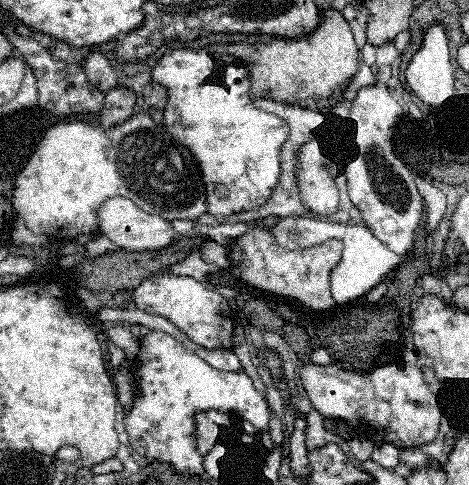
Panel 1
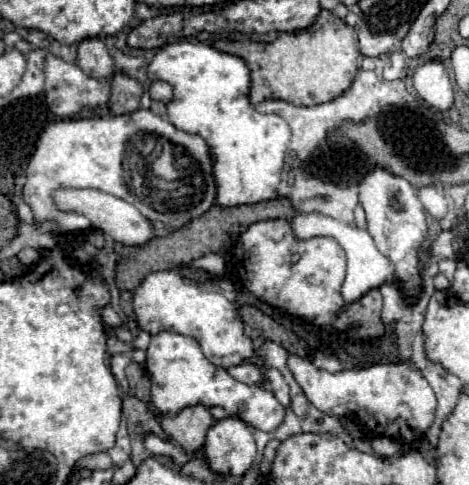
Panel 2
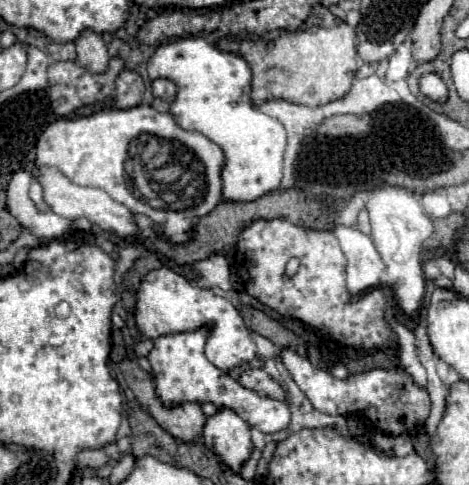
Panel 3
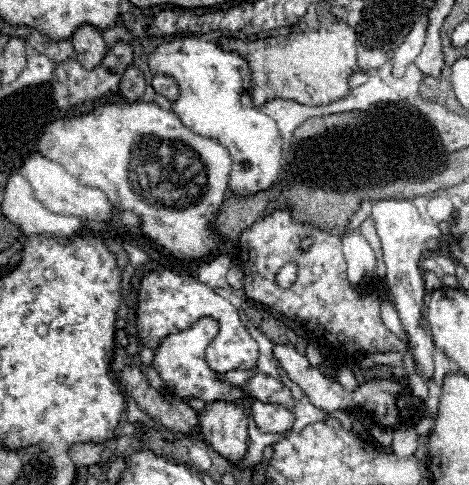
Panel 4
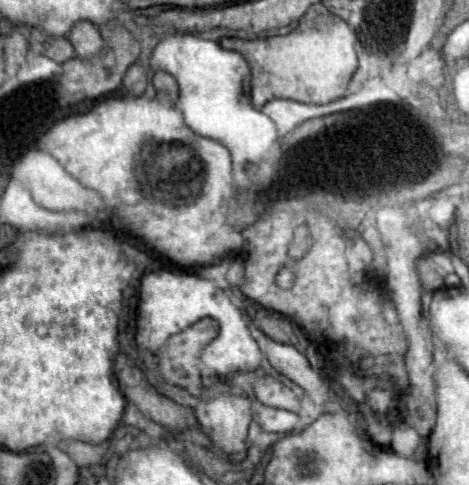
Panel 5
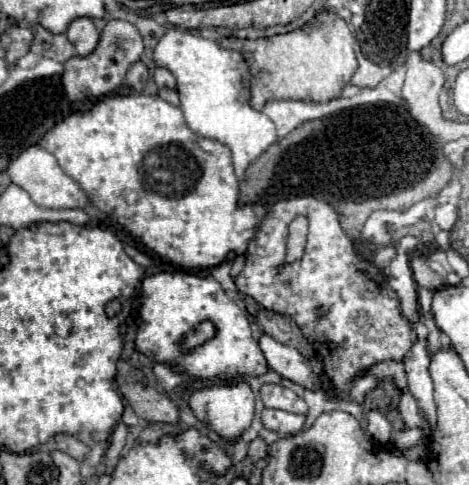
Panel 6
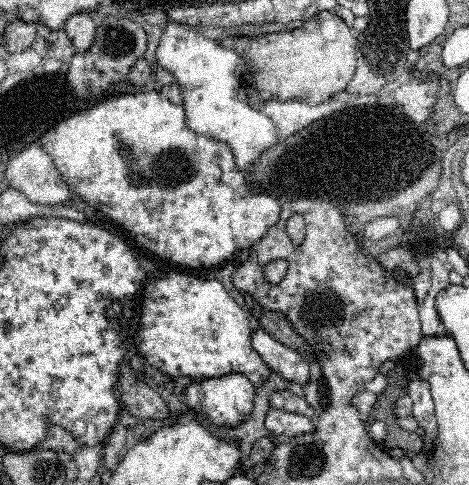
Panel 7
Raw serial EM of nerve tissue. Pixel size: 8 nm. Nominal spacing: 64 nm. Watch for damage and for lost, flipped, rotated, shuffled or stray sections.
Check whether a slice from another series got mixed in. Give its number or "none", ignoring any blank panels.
none

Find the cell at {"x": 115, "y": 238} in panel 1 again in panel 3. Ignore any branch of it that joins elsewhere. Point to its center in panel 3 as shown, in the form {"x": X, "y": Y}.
{"x": 68, "y": 200}

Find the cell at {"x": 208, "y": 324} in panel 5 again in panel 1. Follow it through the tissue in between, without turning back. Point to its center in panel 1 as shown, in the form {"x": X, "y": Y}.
{"x": 172, "y": 386}

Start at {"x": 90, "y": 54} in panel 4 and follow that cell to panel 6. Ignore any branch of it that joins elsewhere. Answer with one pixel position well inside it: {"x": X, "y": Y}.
{"x": 83, "y": 34}

